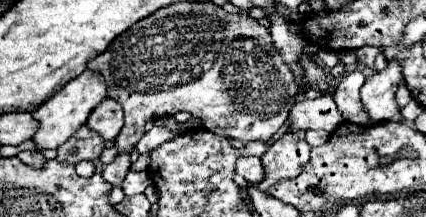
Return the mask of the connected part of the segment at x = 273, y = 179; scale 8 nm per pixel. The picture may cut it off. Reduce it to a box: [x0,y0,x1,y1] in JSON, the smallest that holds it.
[255,131,311,193]

